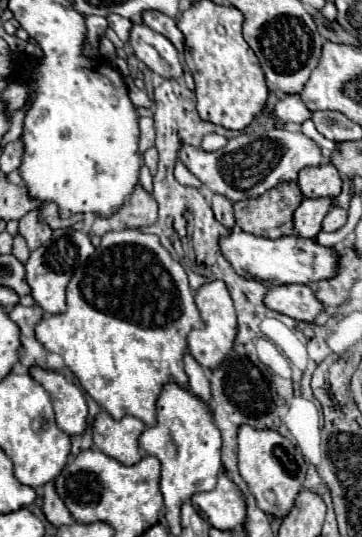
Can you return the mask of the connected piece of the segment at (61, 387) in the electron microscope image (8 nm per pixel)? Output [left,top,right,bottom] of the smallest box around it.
[30,367,88,435]

